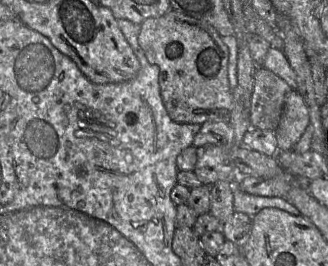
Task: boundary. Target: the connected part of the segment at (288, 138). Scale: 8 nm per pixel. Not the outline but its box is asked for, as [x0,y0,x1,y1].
[274,90,309,151]

